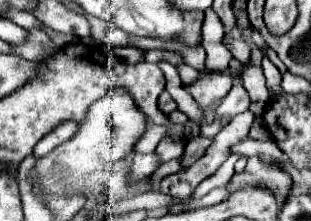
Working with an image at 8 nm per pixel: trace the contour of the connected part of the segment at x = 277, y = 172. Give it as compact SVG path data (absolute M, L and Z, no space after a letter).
M250 157L248 165L242 173L236 173L230 183L228 189L234 193L238 189L246 189L246 187L264 187L272 193L276 193L276 199L282 201L288 191L292 189L292 179L286 171L282 171L276 161L272 163L262 163L258 157Z

